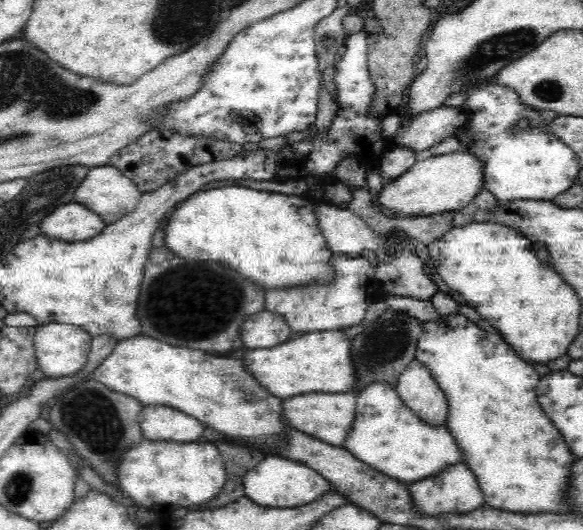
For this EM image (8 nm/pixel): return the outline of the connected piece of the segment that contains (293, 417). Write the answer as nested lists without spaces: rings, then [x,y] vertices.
[[[307,393],[291,397],[283,403],[283,413],[289,421],[289,427],[295,427],[297,431],[303,431],[339,449],[345,443],[345,429],[349,429],[349,421],[353,421],[353,409],[355,409],[353,393]]]

